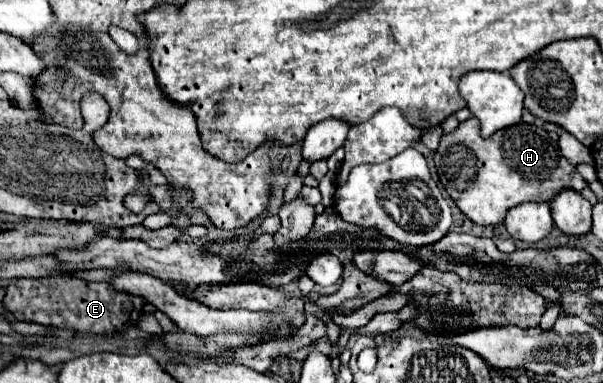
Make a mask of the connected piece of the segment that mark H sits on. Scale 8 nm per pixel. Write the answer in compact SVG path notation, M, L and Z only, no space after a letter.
M471 117L453 133L443 135L435 151L435 165L449 197L477 225L501 223L507 209L519 203L549 203L563 189L581 191L587 187L575 165L561 155L557 141L543 127L523 121L483 139L479 119Z

